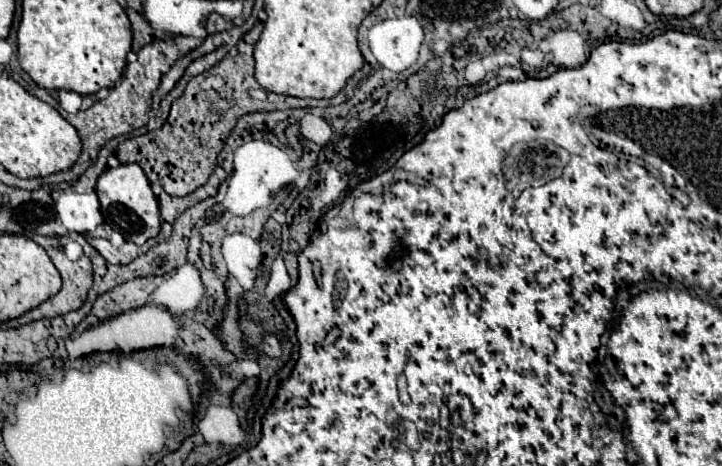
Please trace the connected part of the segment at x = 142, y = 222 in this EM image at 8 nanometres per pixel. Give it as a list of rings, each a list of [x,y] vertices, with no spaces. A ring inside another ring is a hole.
[[[127,163],[127,165],[107,169],[99,177],[95,193],[97,193],[99,203],[101,203],[103,221],[113,231],[119,231],[127,241],[131,241],[135,245],[143,245],[143,243],[147,243],[147,239],[155,237],[161,231],[157,197],[151,191],[151,185],[149,185],[143,169],[137,163]]]

